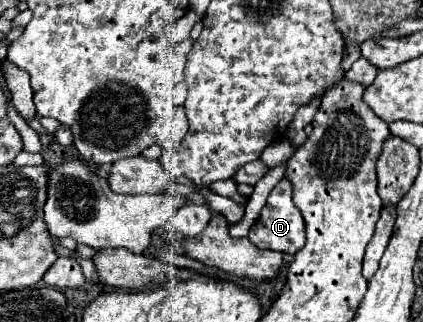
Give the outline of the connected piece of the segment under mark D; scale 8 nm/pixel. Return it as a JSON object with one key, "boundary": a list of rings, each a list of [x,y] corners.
{"boundary":[[[281,179],[275,185],[275,189],[271,191],[265,207],[261,209],[257,221],[253,223],[253,227],[249,231],[249,239],[251,239],[251,243],[255,243],[261,249],[273,249],[273,251],[289,253],[289,255],[295,255],[297,251],[303,249],[303,245],[305,245],[305,223],[303,223],[299,209],[295,207],[295,203],[291,199],[291,183],[287,179]]]}

